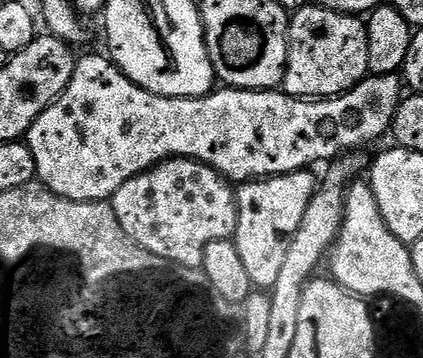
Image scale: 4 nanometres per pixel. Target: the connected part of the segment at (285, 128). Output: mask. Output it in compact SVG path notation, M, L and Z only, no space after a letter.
M107 55L83 56L76 61L76 69L66 86L66 90L55 100L50 107L30 126L26 143L30 154L34 154L34 166L36 167L36 180L49 192L58 194L67 200L78 202L90 202L99 204L111 201L112 195L130 178L134 178L139 172L147 172L154 165L160 164L163 160L173 160L175 156L184 156L188 160L197 160L206 166L210 166L215 172L220 173L229 182L247 182L250 180L263 180L269 176L285 176L291 172L302 172L311 169L311 164L319 160L331 162L345 154L355 153L360 150L363 144L372 144L379 136L387 137L392 130L392 123L396 117L396 111L402 99L402 80L397 74L382 74L381 76L367 75L362 82L358 82L348 92L341 96L333 96L326 100L306 100L302 96L290 96L283 90L246 90L245 88L229 88L227 86L217 87L206 96L199 98L170 98L159 96L150 90L142 90L122 70L112 63Z

